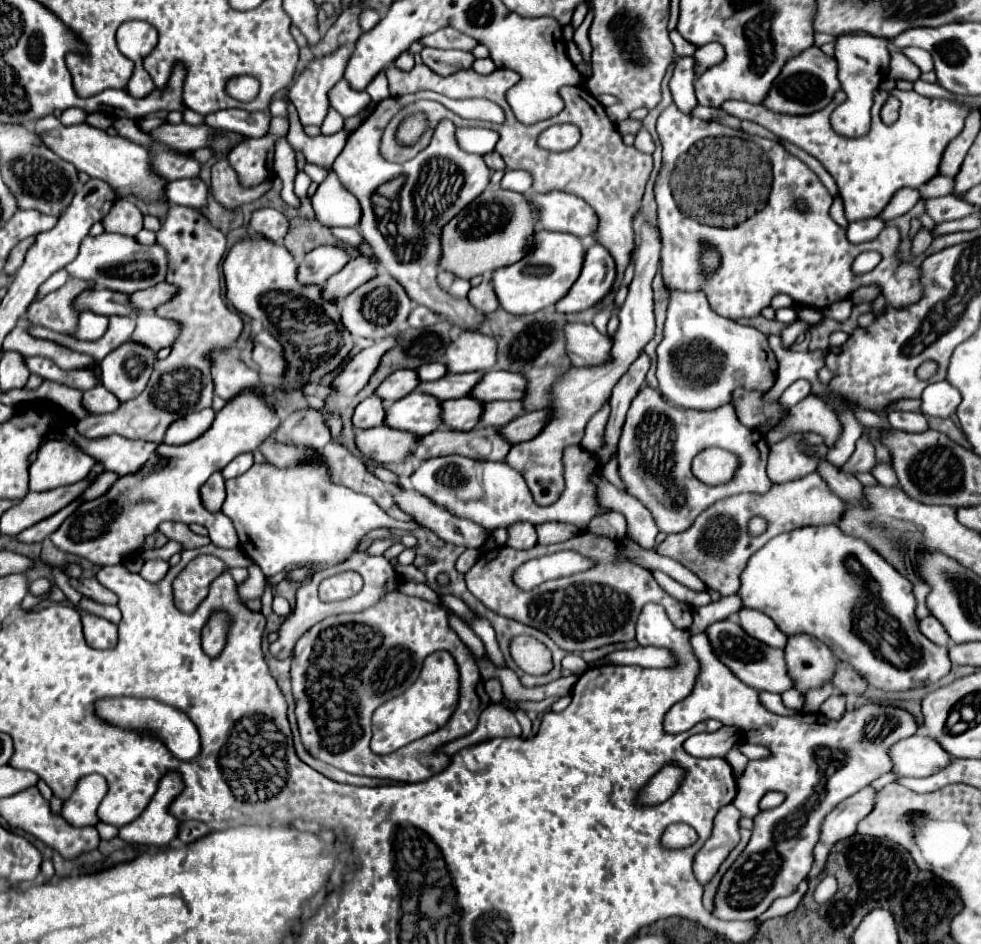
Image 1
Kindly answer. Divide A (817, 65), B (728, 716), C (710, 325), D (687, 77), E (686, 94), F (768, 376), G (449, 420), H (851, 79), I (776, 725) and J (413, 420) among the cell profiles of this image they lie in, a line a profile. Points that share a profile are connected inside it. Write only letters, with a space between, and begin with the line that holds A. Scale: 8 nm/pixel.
A
B I
C F
D E
G
H
J

